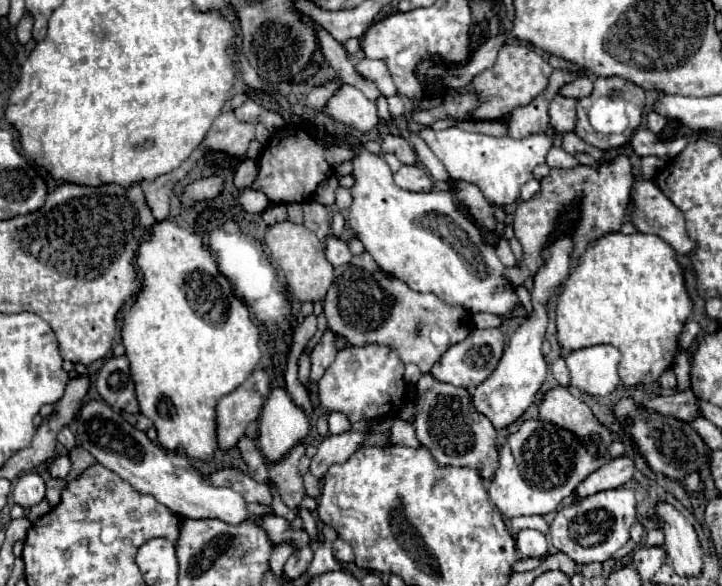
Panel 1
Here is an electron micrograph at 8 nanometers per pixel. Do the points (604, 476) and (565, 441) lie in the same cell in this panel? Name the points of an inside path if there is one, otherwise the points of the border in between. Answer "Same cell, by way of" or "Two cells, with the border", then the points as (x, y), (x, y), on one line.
Two cells, with the border (572, 499), (579, 483), (587, 479), (593, 471), (602, 467), (611, 459), (622, 457), (628, 453)

